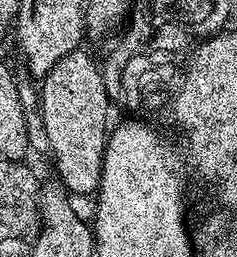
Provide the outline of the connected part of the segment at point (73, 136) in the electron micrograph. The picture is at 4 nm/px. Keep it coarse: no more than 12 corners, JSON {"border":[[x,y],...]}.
{"border":[[65,54],[38,93],[54,175],[94,197],[104,99],[100,65]]}

